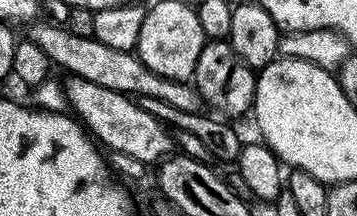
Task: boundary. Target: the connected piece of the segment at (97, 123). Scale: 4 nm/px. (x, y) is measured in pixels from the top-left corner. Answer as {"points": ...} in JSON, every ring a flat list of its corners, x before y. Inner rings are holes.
{"points":[[69,76,63,86,67,106,72,107,71,112,80,124,105,150,141,161,146,167,155,166,173,152,174,137,169,126,142,108,129,94,110,91,110,87,98,87,98,83,90,83,90,79,73,76]]}

